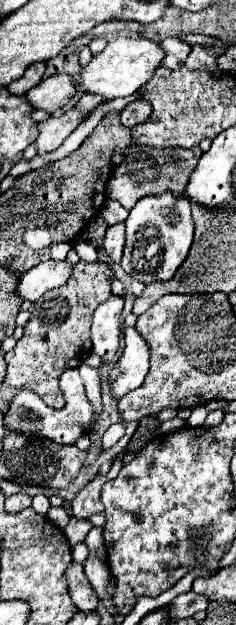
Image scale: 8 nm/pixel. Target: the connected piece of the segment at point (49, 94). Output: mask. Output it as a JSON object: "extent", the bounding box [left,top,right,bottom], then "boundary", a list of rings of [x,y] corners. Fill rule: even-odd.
{"extent":[24,74,76,114],"boundary":[[[56,74],[42,80],[36,88],[30,88],[24,96],[34,110],[44,110],[48,114],[54,114],[56,110],[66,106],[66,102],[72,98],[74,92],[76,86],[72,78],[66,74]]]}

